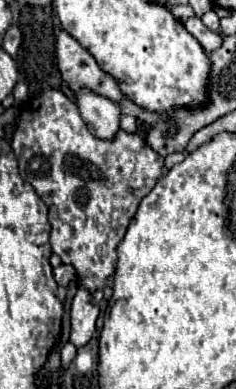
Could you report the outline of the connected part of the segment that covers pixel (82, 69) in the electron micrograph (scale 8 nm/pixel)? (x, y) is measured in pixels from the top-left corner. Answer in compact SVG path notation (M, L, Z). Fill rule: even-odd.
M66 31L58 35L56 57L62 79L68 83L72 91L90 89L92 93L102 95L114 103L126 99L126 95L120 91L120 83L112 75L102 71L96 59Z

